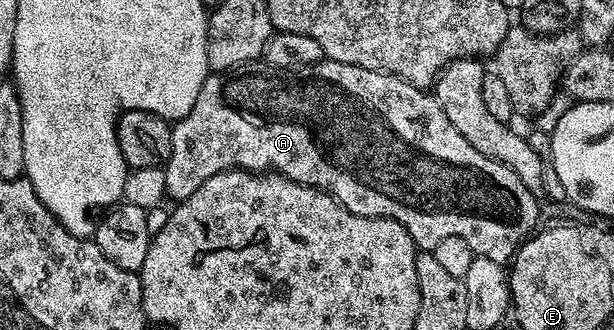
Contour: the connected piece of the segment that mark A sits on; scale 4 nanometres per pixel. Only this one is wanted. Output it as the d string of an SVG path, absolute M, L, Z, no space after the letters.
M327 58L320 60L317 64L294 69L270 68L263 63L253 62L247 66L229 68L226 72L209 74L206 82L202 82L202 90L198 90L198 98L194 106L190 106L190 110L183 113L177 120L180 121L172 124L170 154L162 165L166 174L167 199L172 202L190 198L190 194L194 194L194 190L198 190L198 186L202 186L206 178L214 178L214 174L229 172L231 168L242 168L246 172L271 170L299 184L330 193L339 204L346 206L346 210L354 214L378 218L388 216L396 220L402 226L406 226L417 249L431 250L438 246L438 242L442 242L442 238L457 236L466 242L466 246L470 246L470 250L475 255L485 256L490 258L490 262L498 262L502 265L507 265L511 261L521 244L533 235L537 227L536 219L540 216L540 208L536 205L537 197L530 190L526 190L526 186L522 186L518 174L486 158L486 154L478 154L478 150L474 150L474 146L470 146L470 142L466 142L466 138L458 134L458 129L450 123L450 118L442 114L442 106L438 106L435 95L429 94L423 88L415 88L410 82L392 76L388 72L366 70L362 66L350 66Z

